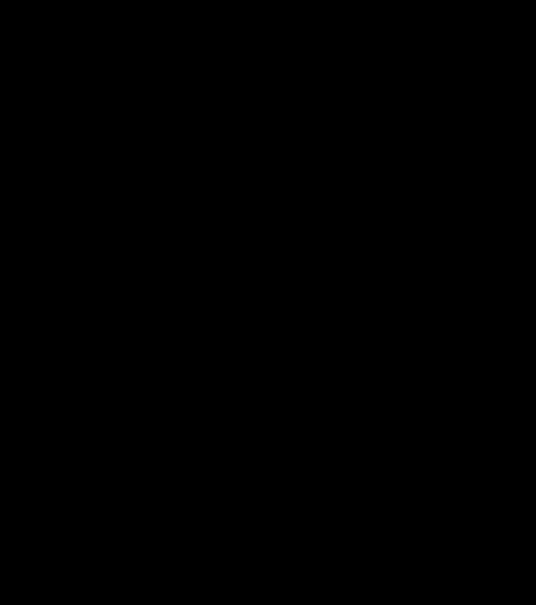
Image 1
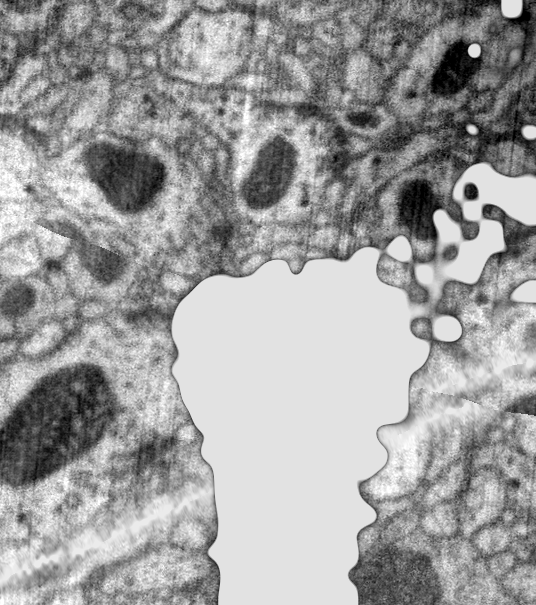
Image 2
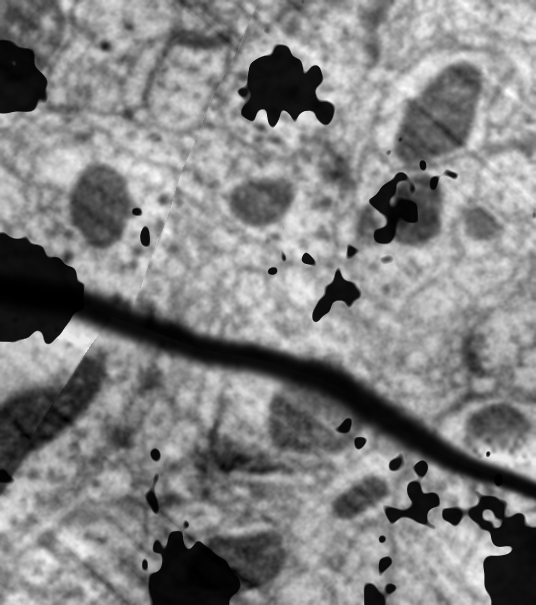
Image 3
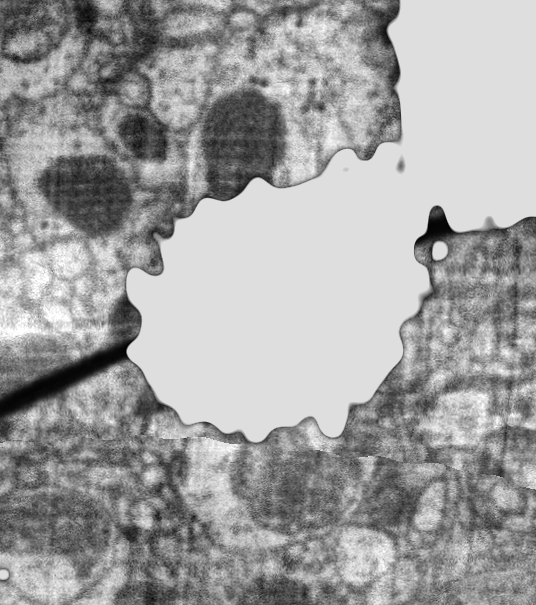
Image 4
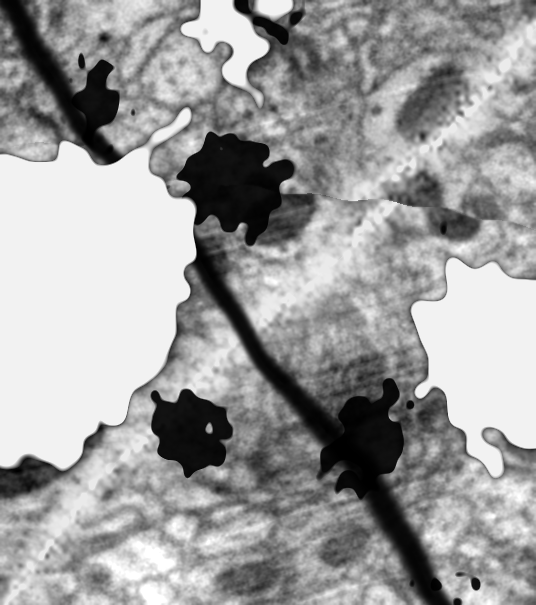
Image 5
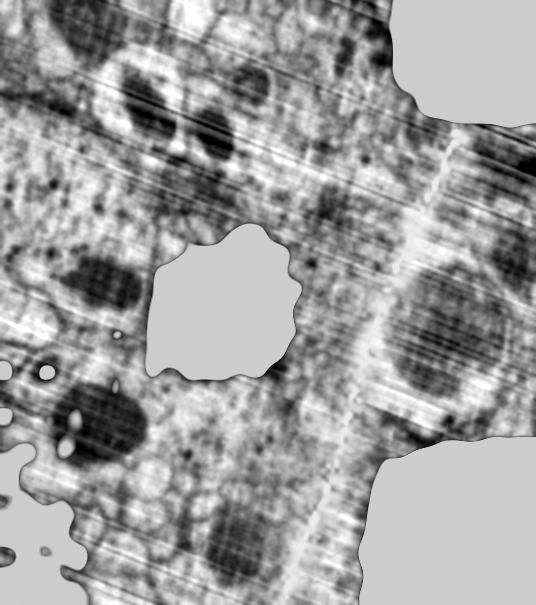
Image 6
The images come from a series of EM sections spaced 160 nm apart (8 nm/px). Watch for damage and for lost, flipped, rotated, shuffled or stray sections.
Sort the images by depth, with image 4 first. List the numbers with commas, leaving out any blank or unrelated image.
4, 6, 3, 5, 2

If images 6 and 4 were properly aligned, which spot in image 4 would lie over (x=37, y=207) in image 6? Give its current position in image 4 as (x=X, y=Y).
(x=292, y=67)

